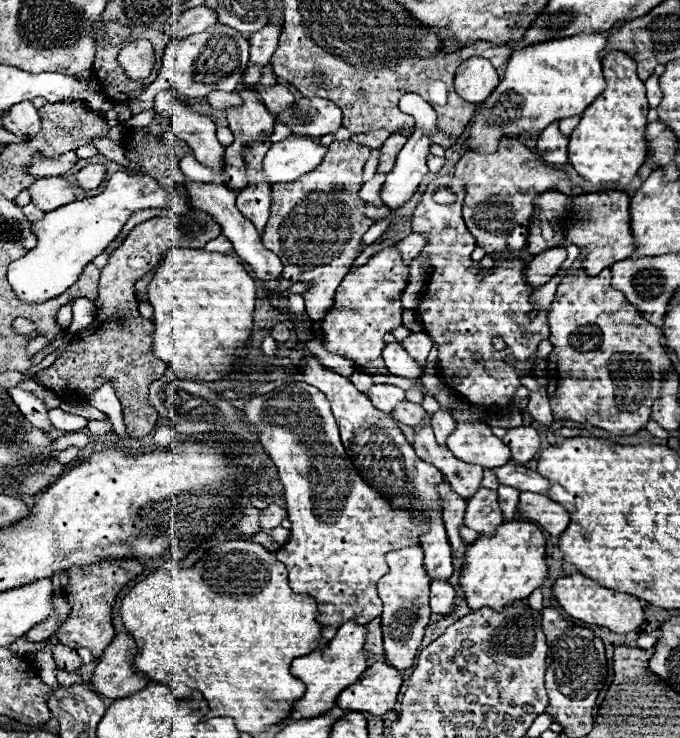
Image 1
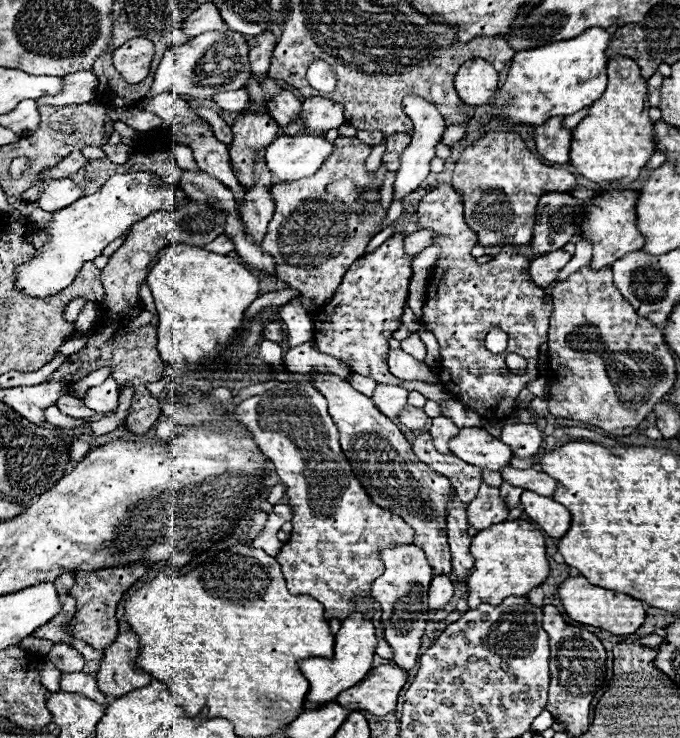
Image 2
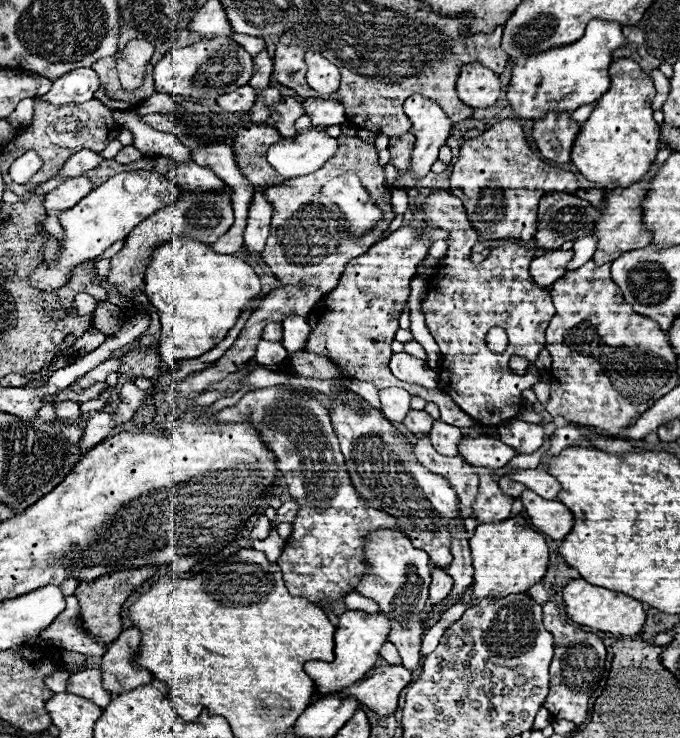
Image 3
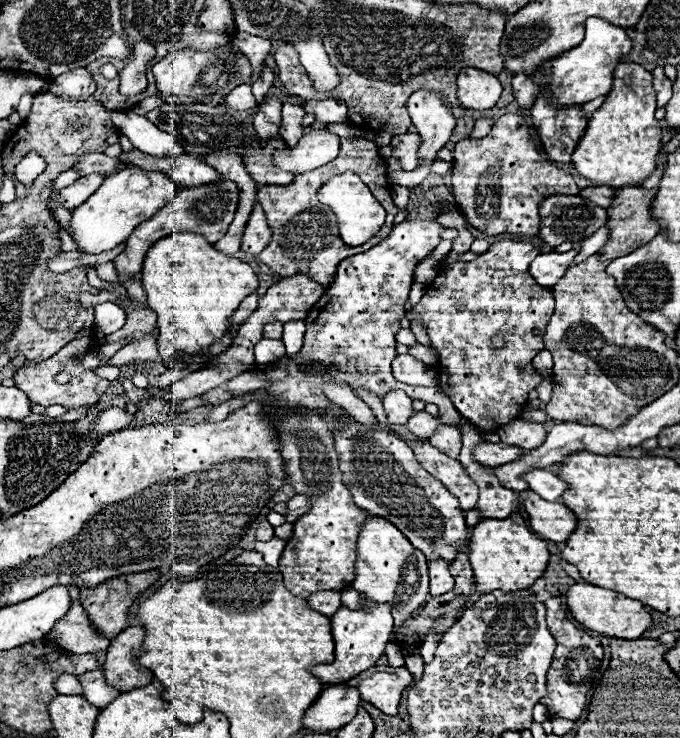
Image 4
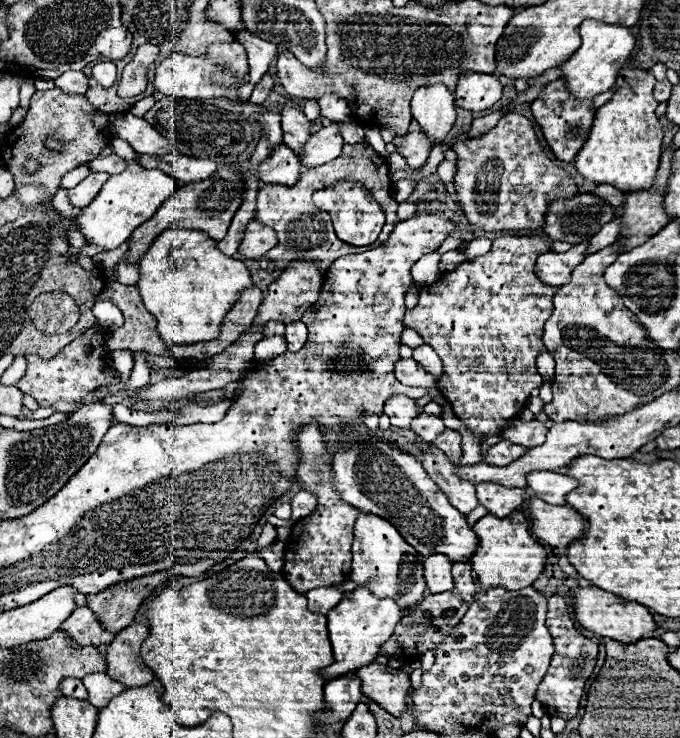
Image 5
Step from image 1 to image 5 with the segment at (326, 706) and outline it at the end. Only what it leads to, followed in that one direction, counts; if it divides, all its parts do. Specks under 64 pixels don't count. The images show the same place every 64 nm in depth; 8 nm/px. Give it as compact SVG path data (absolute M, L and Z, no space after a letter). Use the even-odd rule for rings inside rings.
M358 586L354 592L344 596L328 614L328 636L332 642L332 654L334 664L322 670L322 676L326 680L340 678L348 672L356 672L364 664L370 664L376 660L376 652L388 636L392 636L396 624L402 620L404 610L396 604L394 598L376 598L368 586Z

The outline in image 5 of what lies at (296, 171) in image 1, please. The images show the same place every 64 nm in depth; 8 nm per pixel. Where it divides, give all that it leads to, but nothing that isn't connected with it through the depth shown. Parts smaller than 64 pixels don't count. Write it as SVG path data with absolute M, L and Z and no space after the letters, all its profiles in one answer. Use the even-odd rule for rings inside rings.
M332 122L330 126L318 130L308 138L304 146L304 156L300 156L300 162L304 168L316 168L320 164L326 164L328 160L338 158L342 146L344 146L344 140L340 134L340 122Z

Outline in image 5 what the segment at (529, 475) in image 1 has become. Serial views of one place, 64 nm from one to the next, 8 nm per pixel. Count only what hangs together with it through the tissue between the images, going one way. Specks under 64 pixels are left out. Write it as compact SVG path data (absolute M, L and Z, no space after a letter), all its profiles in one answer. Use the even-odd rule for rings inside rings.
M530 472L528 486L536 492L536 496L548 504L566 506L568 492L578 488L578 482L570 476L556 472Z

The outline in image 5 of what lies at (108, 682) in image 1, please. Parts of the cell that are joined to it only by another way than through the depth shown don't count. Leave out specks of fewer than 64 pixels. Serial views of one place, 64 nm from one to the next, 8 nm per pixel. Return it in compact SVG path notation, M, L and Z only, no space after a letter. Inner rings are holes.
M138 622L120 630L108 646L106 674L116 682L124 684L126 688L146 686L148 682L154 680L154 672L140 658L140 646L148 634L150 634L148 624Z

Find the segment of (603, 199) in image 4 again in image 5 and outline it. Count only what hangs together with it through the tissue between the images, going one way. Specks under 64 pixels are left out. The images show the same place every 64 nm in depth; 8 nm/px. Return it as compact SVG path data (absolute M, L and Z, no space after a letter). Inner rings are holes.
M598 186L592 194L598 196L598 198L604 198L614 208L622 208L624 202L626 202L626 194L616 190L616 188L612 188L612 186Z

